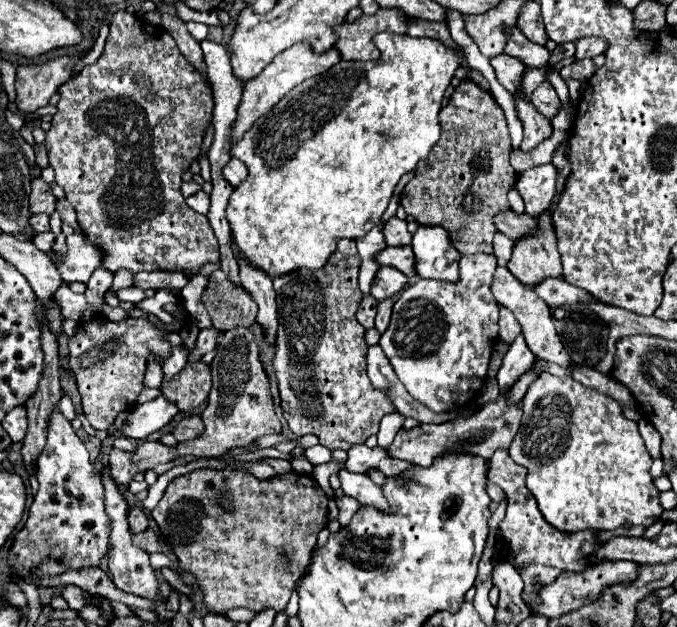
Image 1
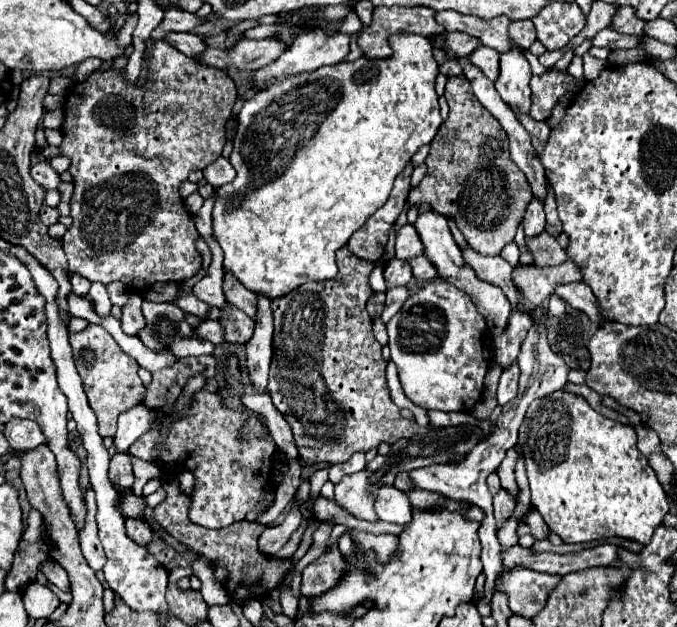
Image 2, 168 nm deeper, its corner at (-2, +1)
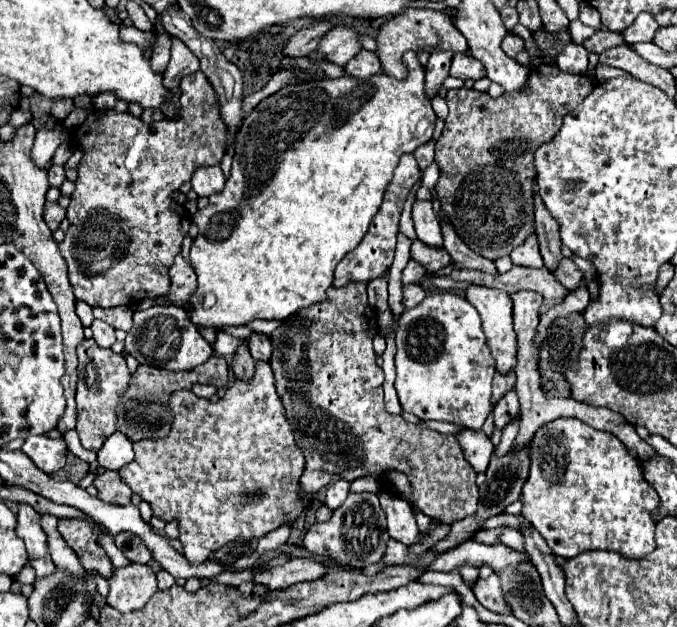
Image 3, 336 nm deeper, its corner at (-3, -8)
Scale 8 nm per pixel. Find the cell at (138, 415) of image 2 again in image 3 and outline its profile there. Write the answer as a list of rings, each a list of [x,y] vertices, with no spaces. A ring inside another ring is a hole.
[[[116,432],[112,434],[104,446],[98,450],[98,466],[102,466],[104,470],[120,470],[124,464],[132,462],[134,460],[134,450],[132,450],[132,442]]]

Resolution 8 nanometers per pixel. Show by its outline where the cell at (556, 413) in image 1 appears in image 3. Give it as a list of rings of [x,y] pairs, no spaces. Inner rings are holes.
[[[558,418],[542,426],[530,446],[530,478],[522,490],[522,516],[544,536],[550,550],[562,558],[574,558],[586,550],[612,550],[624,558],[642,558],[656,548],[650,512],[658,508],[658,496],[644,480],[640,464],[612,434],[598,432],[578,418]]]

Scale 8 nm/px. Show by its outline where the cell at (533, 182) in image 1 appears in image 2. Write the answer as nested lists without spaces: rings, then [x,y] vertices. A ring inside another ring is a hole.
[[[535,199],[529,203],[525,217],[523,217],[523,225],[525,225],[525,235],[533,237],[537,233],[541,233],[545,229],[545,209],[543,209],[543,201]]]

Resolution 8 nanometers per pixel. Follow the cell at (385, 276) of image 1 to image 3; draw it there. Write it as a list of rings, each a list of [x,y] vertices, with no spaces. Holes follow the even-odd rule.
[[[410,260],[408,266],[406,266],[404,272],[402,272],[402,282],[404,282],[404,284],[414,284],[414,282],[418,282],[424,274],[426,274],[426,268],[424,268],[422,264],[418,264],[416,260]]]

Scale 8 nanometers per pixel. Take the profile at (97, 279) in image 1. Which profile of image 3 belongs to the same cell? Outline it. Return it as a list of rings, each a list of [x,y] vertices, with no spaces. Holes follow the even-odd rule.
[[[94,320],[94,324],[90,326],[92,332],[94,332],[94,340],[100,348],[110,348],[114,342],[116,342],[116,336],[114,336],[114,328],[110,324],[104,324],[100,320]]]

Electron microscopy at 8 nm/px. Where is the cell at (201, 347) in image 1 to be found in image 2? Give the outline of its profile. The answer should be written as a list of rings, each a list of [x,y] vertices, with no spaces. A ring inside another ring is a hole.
[[[143,299],[145,329],[139,331],[141,341],[149,349],[171,349],[177,359],[189,355],[211,355],[215,345],[203,339],[183,339],[177,335],[177,305],[175,303],[153,303]]]

